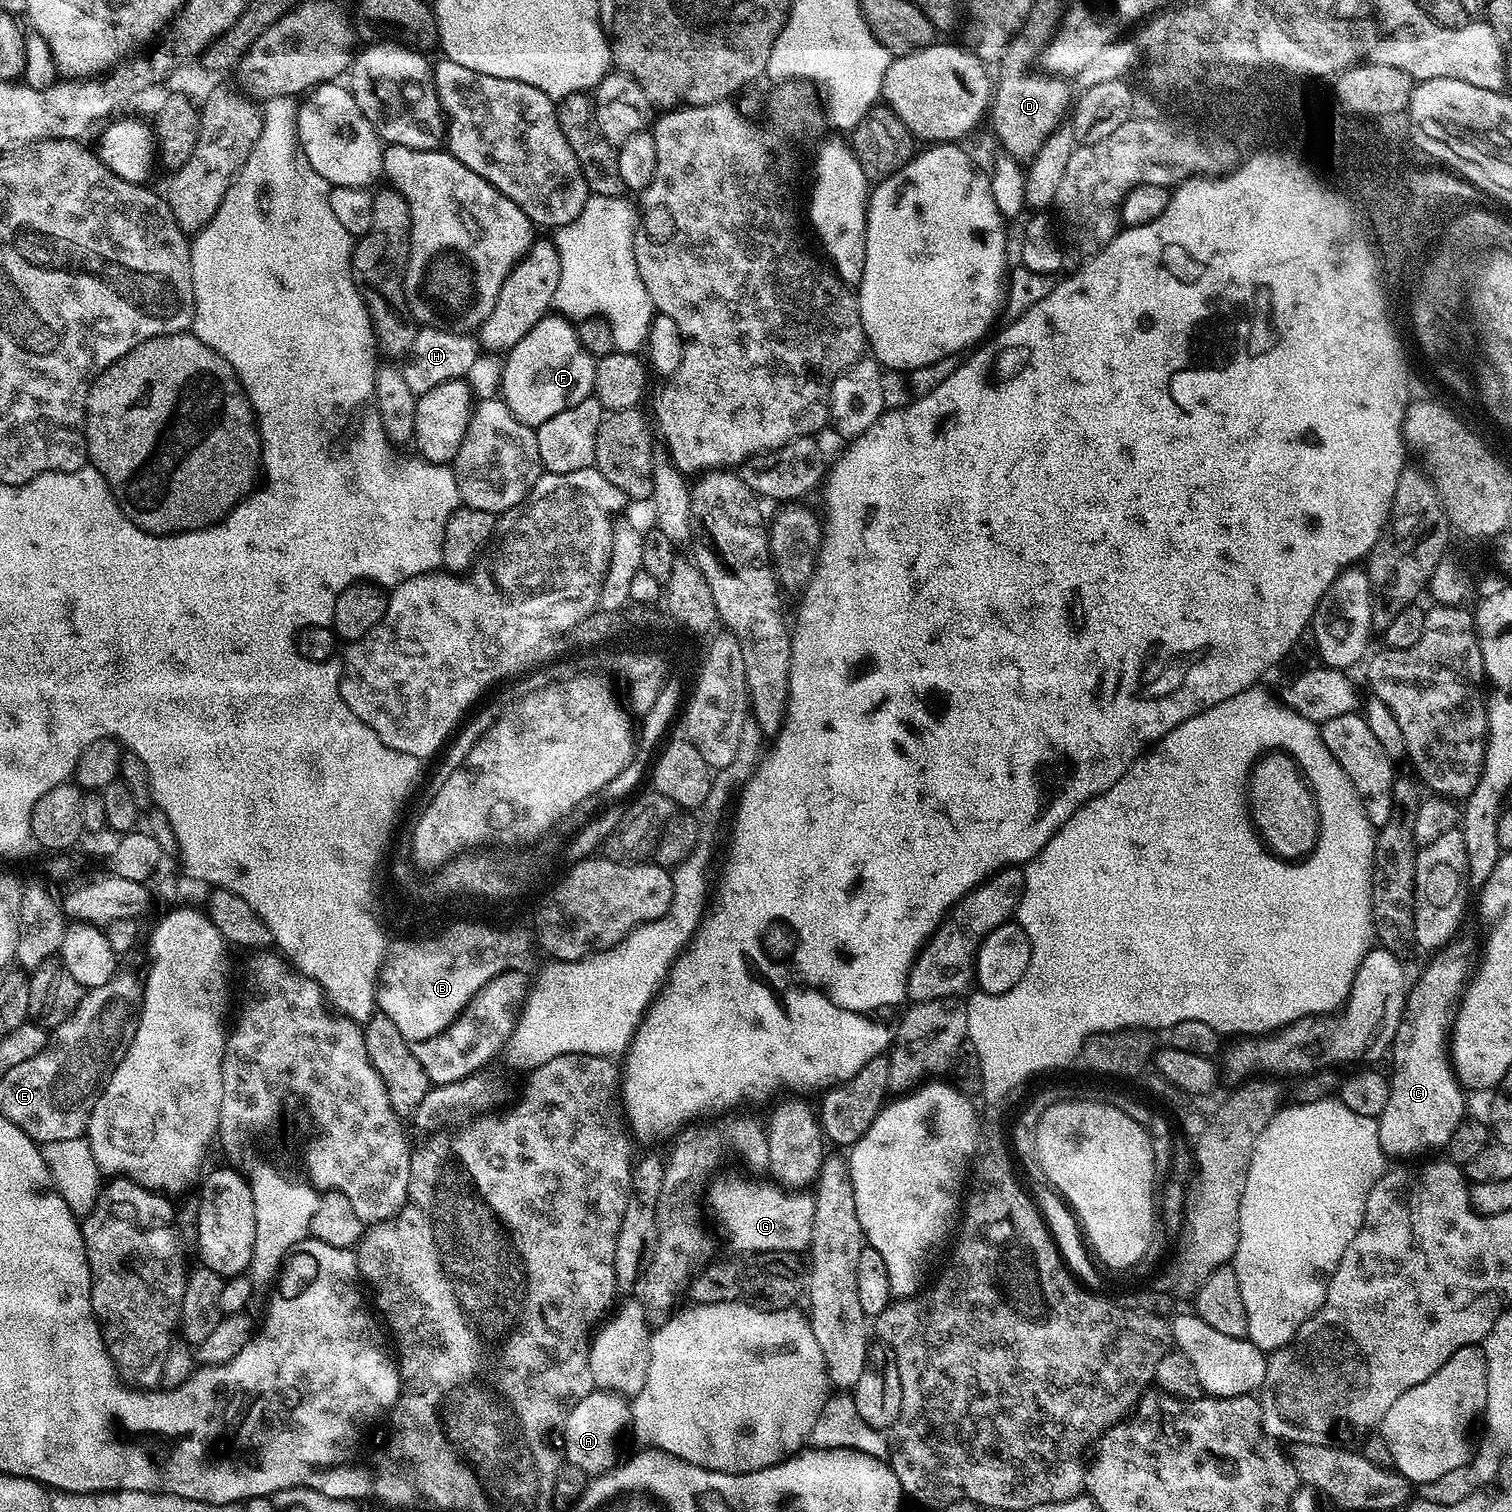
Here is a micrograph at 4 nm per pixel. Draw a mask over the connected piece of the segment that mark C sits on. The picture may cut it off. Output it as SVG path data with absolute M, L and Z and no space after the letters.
M1457 934L1449 944L1435 953L1436 956L1420 972L1417 980L1411 981L1404 1002L1404 1017L1400 1019L1398 1030L1392 1039L1390 1061L1390 1102L1378 1118L1378 1142L1385 1157L1416 1156L1419 1152L1428 1152L1431 1148L1443 1149L1466 1119L1464 1113L1465 1089L1457 1079L1456 1070L1450 1055L1450 1037L1456 1025L1456 1015L1464 1003L1465 993L1476 975L1482 959L1482 944L1472 936Z

